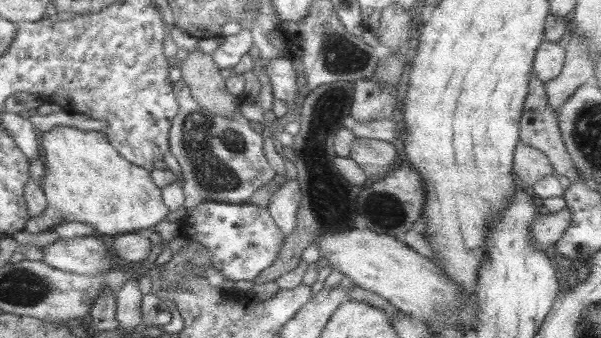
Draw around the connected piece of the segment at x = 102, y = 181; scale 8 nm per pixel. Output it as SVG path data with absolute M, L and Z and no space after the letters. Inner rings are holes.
M56 126L50 132L42 134L42 162L46 162L48 174L44 180L44 192L48 196L48 212L44 216L32 218L26 232L42 234L58 228L64 222L82 222L94 228L96 234L116 236L116 234L136 234L152 232L166 216L172 212L164 202L164 188L154 182L152 170L136 166L120 154L120 150L110 142L104 132L84 132L70 126Z

